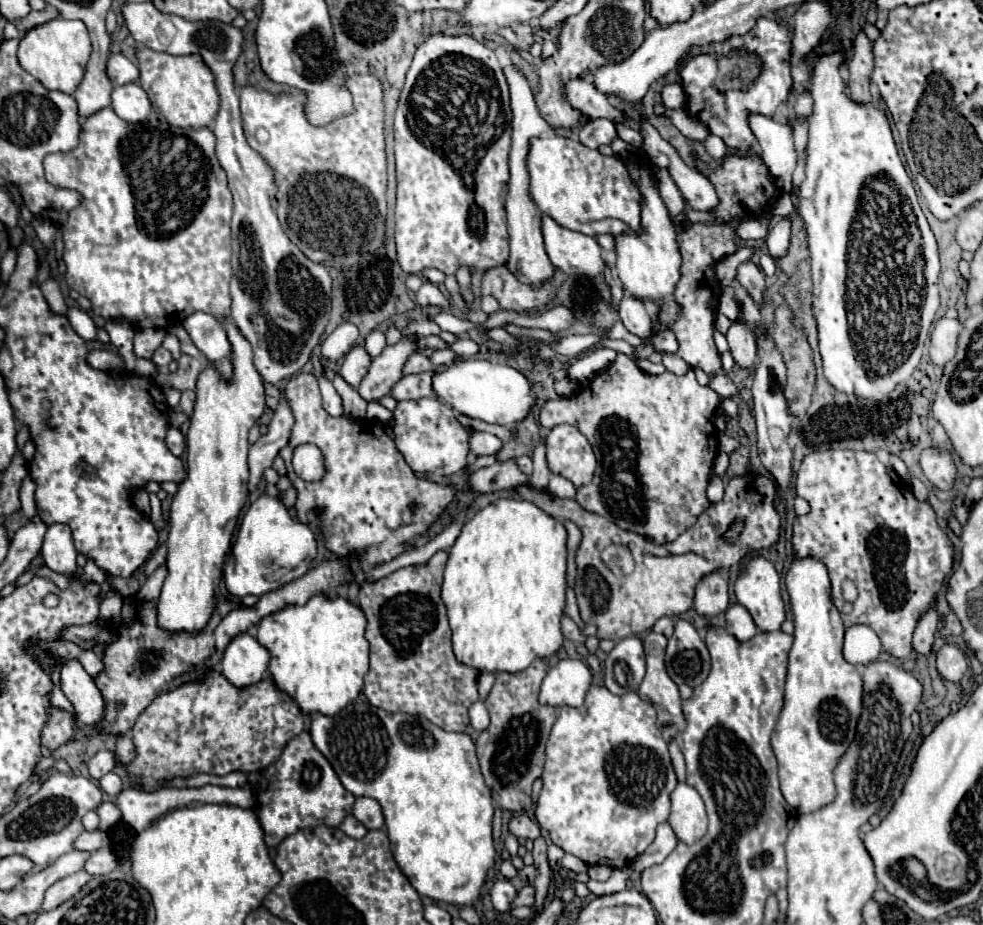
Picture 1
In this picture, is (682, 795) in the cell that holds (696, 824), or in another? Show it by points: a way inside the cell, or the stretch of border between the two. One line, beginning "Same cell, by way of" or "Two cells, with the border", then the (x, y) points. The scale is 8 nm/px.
Same cell, by way of (683, 810)

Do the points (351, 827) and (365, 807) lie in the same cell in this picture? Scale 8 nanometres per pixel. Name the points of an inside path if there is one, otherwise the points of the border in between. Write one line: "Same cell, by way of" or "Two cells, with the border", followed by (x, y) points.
Two cells, with the border (352, 814), (359, 822), (361, 822), (361, 824), (363, 824), (363, 826), (365, 826), (365, 828), (367, 828), (368, 831)

